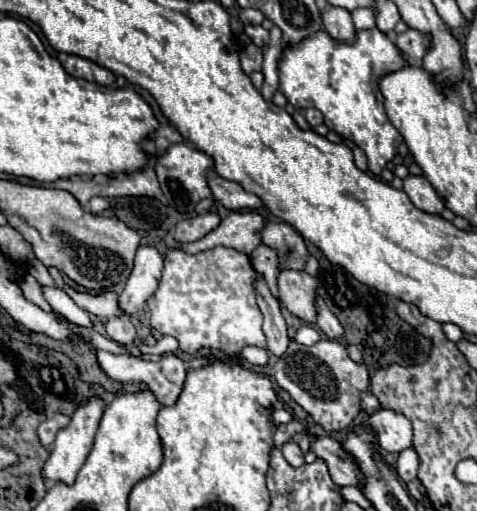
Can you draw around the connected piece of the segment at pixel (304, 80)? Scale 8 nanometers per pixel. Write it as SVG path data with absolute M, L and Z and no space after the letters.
M377 27L357 31L353 43L337 41L321 29L297 45L283 49L279 59L279 89L295 109L319 109L325 117L325 125L345 139L355 141L369 159L369 171L381 175L385 165L397 155L395 149L401 143L401 135L387 121L375 79L403 65L405 59L395 43Z

